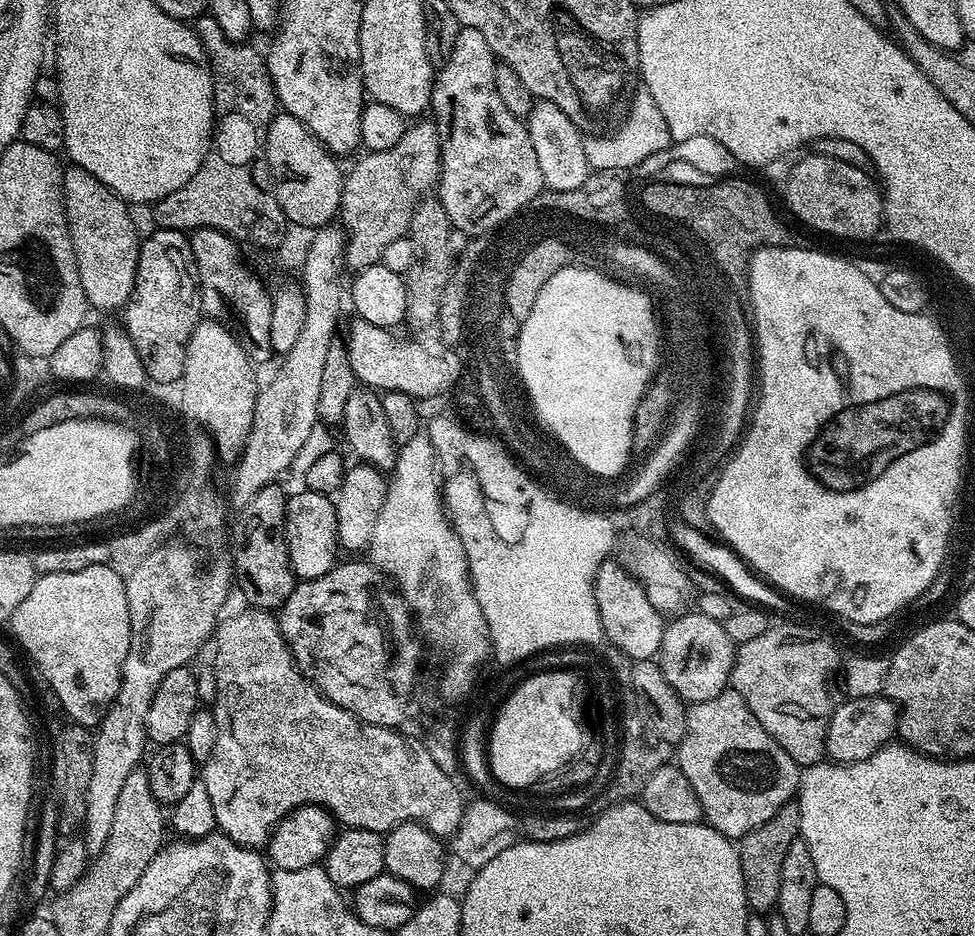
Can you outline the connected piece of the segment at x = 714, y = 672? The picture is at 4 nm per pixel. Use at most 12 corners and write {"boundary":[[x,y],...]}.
{"boundary":[[689,610],[665,623],[658,663],[694,705],[729,687],[723,623]]}

